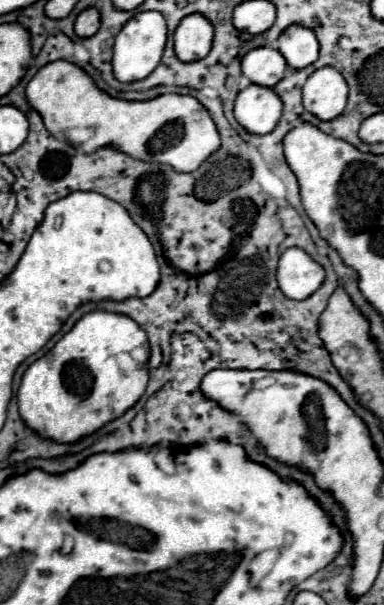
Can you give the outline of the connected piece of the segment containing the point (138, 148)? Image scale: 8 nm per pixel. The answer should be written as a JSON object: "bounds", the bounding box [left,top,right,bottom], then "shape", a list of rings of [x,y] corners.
{"bounds":[25,61,221,171],"shape":[[[53,61],[43,65],[35,77],[27,83],[25,95],[29,105],[41,115],[45,129],[61,141],[69,141],[73,147],[77,147],[83,153],[93,153],[101,147],[113,147],[115,151],[121,151],[133,159],[141,161],[153,161],[153,163],[165,163],[171,165],[175,171],[195,171],[211,153],[215,153],[221,145],[219,131],[209,115],[209,111],[191,95],[175,95],[167,93],[151,101],[123,101],[113,99],[101,89],[95,87],[93,79],[79,69],[77,65],[69,61]]]}

